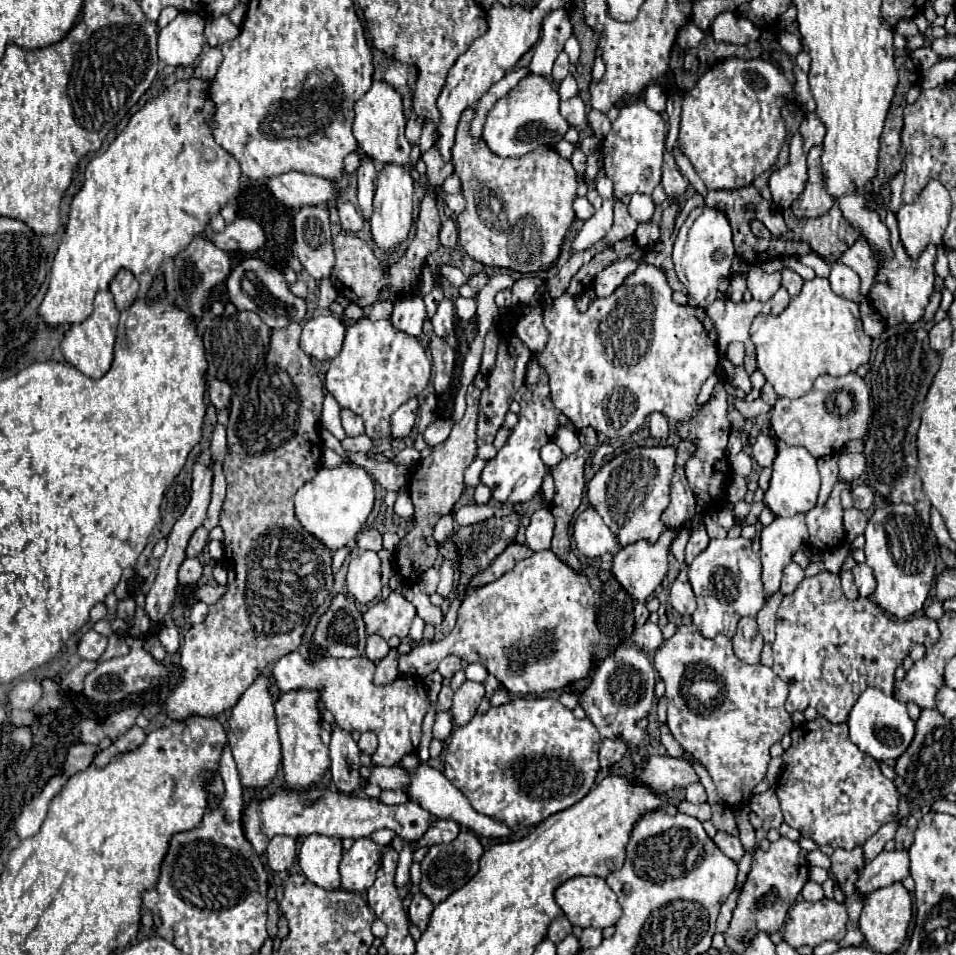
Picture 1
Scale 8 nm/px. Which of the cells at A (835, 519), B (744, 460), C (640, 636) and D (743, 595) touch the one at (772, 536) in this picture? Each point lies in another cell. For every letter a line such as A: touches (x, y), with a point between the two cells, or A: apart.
A: touches (807, 529)
B: apart
C: apart
D: touches (760, 576)

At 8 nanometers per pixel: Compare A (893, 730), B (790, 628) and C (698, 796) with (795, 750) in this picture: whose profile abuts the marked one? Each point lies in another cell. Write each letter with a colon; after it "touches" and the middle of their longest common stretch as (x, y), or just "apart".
A: touches (858, 746)
B: touches (830, 722)
C: apart

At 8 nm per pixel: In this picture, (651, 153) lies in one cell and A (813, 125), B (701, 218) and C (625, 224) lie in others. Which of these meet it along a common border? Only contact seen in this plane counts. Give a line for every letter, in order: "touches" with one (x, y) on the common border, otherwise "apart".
A: apart
B: apart
C: touches (622, 202)

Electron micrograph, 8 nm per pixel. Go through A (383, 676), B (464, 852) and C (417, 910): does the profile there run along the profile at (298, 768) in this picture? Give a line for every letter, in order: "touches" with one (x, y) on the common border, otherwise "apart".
A: apart
B: apart
C: apart

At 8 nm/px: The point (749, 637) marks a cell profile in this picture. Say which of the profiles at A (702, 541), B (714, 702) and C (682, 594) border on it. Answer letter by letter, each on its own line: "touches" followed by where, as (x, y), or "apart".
A: apart
B: touches (740, 658)
C: apart

